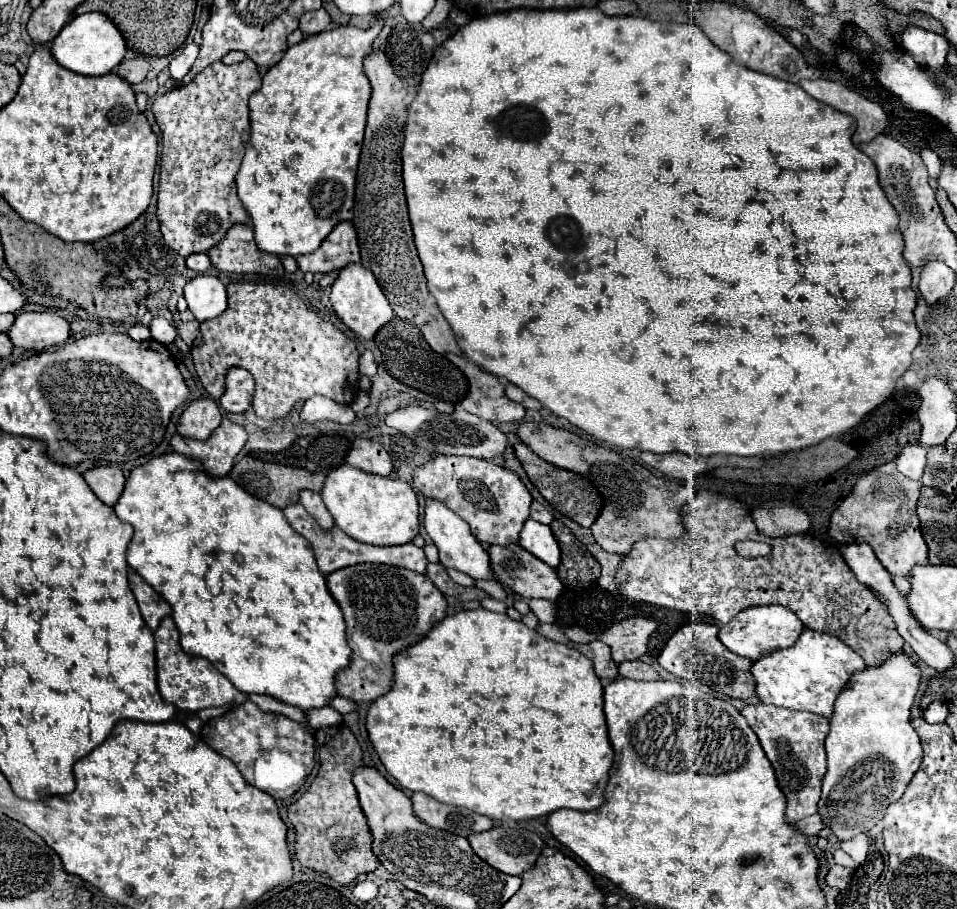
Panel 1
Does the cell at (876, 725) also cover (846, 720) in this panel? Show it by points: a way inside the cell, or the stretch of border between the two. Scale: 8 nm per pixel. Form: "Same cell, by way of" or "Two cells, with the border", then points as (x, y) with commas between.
Same cell, by way of (858, 729)

